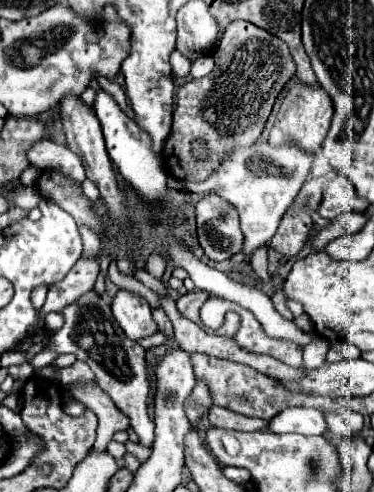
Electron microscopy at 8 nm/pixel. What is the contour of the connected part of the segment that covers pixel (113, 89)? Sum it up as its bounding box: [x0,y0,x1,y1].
[96,76,135,119]

